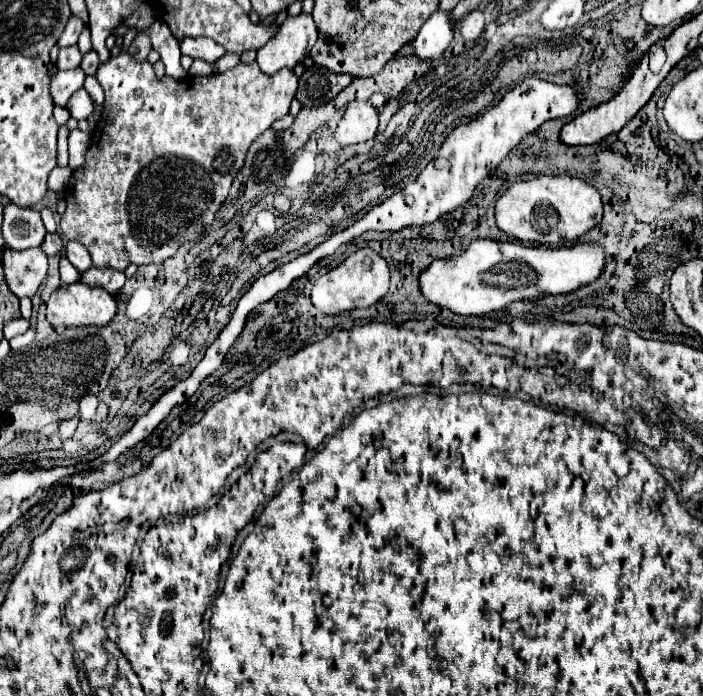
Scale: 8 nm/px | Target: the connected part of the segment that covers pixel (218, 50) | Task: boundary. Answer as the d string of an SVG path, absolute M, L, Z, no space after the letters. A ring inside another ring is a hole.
M204 36L182 40L180 50L182 50L182 54L192 56L194 60L200 58L200 60L206 60L210 64L214 64L218 58L222 58L226 54L226 50L218 42L214 42L212 38L204 38Z

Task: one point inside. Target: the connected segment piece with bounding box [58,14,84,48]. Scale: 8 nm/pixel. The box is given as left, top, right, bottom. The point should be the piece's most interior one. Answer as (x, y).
(75, 25)

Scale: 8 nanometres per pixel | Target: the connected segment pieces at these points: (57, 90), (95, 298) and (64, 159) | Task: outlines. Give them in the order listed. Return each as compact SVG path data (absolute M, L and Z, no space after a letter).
M74 68L74 70L66 70L66 72L56 72L50 78L50 96L54 100L54 104L66 106L70 96L82 88L84 84L84 72L82 68Z
M84 282L60 286L46 304L46 318L56 326L104 326L116 314L116 298Z
M60 126L58 130L58 166L68 166L68 126Z

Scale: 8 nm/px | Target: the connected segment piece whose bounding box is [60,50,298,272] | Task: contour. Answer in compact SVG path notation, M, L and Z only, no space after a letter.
M124 50L104 62L96 78L106 92L104 112L92 132L80 172L78 168L72 172L60 232L68 240L84 244L94 266L110 266L122 272L128 264L162 264L182 244L198 240L204 234L226 200L232 180L244 164L248 146L272 122L288 114L298 86L294 70L284 68L276 76L268 76L256 62L240 62L228 72L216 72L216 76L188 76L184 80L170 76L156 78L148 62L136 62Z

